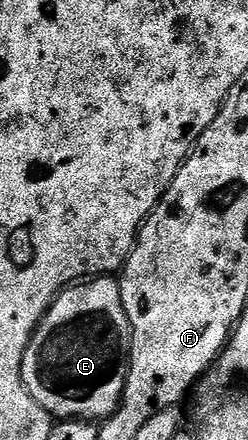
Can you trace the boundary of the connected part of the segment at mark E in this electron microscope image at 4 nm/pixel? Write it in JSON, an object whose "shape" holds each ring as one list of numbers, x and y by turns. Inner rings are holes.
{"shape":[[100,275,63,290,47,308,27,353,23,356,23,381,27,389,55,419,106,419,119,410,129,368,131,324,121,303,119,282,114,276]]}

